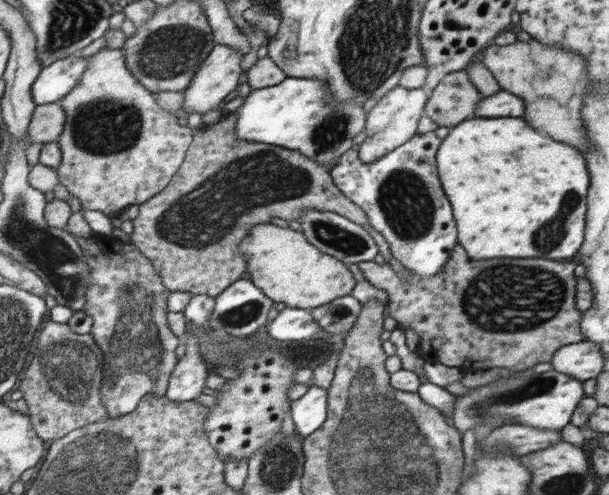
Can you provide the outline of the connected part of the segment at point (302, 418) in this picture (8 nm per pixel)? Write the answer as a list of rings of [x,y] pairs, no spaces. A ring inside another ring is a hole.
[[[313,385],[300,398],[290,403],[290,418],[295,434],[300,437],[309,436],[324,424],[326,400],[326,390]]]

